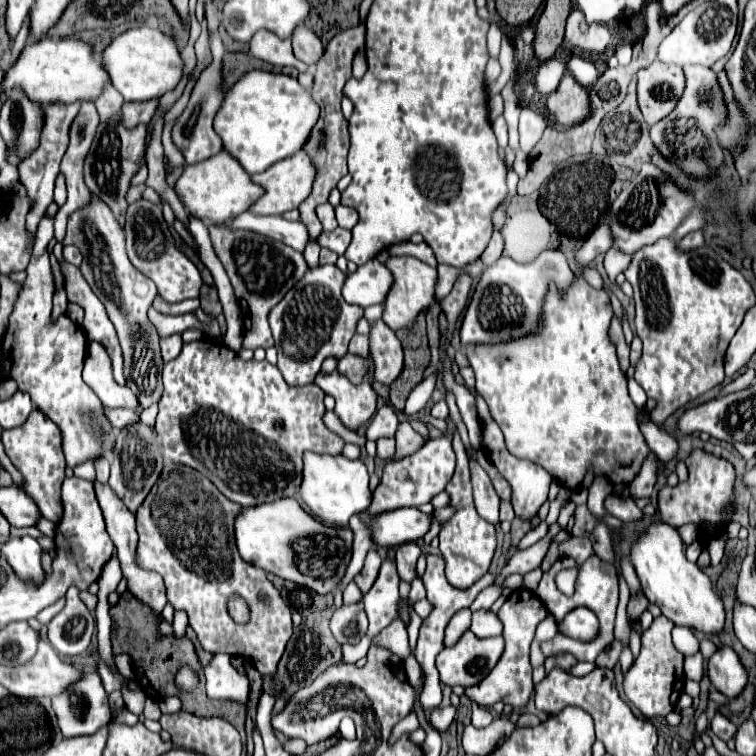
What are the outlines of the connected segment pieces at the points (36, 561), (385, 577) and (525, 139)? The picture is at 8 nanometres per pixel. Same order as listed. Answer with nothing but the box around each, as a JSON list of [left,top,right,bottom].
[[1,536,43,582],[363,560,399,632],[519,108,549,154]]

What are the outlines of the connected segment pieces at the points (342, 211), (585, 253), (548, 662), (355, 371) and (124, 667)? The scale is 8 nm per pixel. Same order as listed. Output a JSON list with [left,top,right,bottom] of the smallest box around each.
[[335,206,357,230],[575,222,613,266],[544,652,577,672],[339,354,369,384],[115,654,133,678]]

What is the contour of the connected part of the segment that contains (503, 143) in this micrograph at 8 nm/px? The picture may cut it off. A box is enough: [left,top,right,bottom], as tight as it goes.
[493,116,507,148]

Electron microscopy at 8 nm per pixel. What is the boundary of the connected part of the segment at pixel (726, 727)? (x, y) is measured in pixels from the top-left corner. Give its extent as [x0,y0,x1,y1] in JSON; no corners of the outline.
[711,712,737,742]

